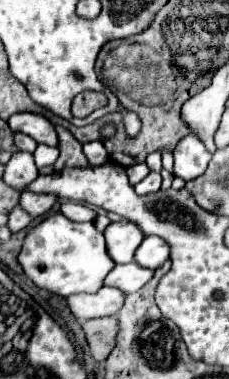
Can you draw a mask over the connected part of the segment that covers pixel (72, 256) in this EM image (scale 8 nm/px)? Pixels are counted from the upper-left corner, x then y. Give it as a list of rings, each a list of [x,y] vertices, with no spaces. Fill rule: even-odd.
[[[53,213],[29,229],[17,255],[23,273],[39,287],[53,295],[67,297],[75,293],[95,293],[101,289],[105,275],[115,267],[105,251],[103,233],[93,223],[77,223],[63,213]]]

